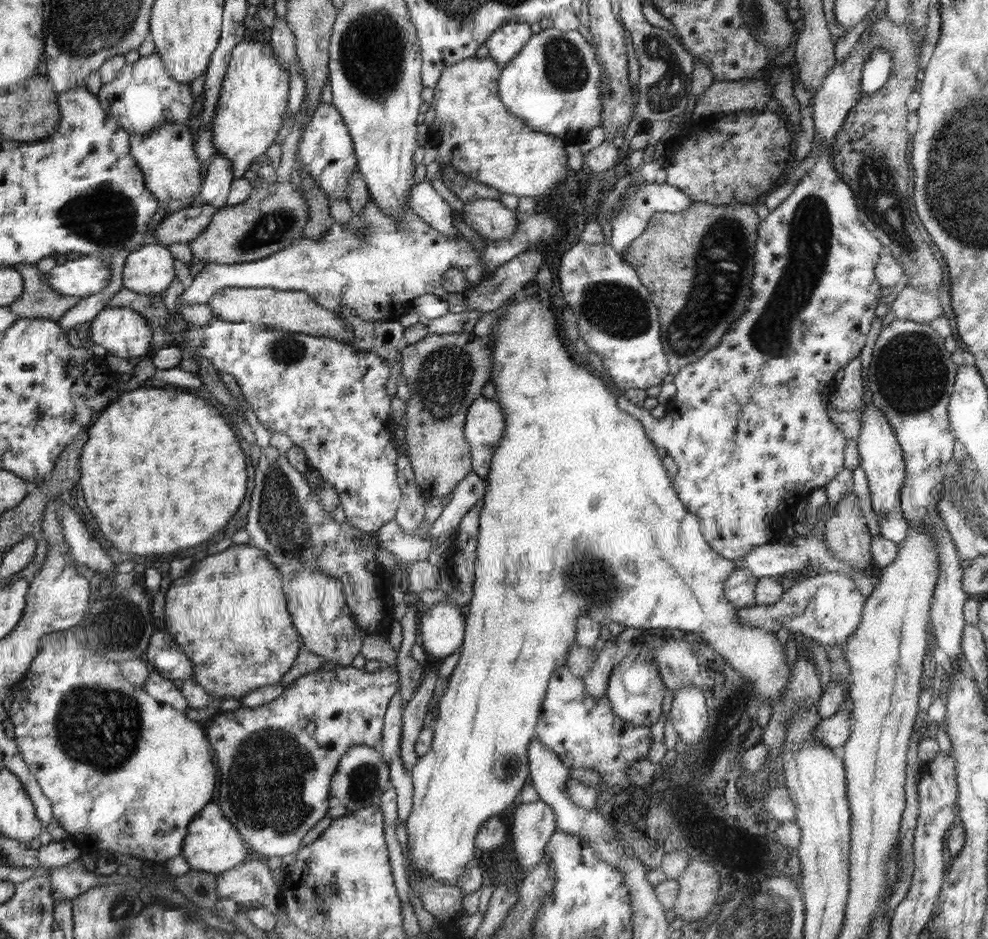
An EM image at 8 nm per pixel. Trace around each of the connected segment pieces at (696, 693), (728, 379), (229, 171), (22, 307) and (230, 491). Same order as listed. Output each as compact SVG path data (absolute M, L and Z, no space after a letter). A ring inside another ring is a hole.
M689 684L689 686L674 690L673 695L674 698L669 717L673 721L674 730L676 730L682 742L684 742L687 747L690 746L690 744L696 744L699 738L704 736L709 721L706 704L707 698L704 697L704 690L700 691L696 689L694 685Z
M867 40L860 43L852 49L842 63L836 63L828 76L824 79L820 90L814 94L813 114L814 130L822 138L822 149L820 159L816 165L810 169L795 186L794 191L785 199L776 209L769 212L768 216L760 221L755 242L754 251L754 280L752 280L752 296L749 298L747 309L738 320L736 320L730 329L724 334L724 337L713 350L704 354L697 362L687 365L680 373L676 374L672 383L676 385L677 394L669 404L678 412L676 418L666 416L662 420L653 418L644 407L634 405L624 396L620 396L620 407L626 411L626 414L632 418L638 419L642 426L645 427L646 434L658 445L658 448L664 448L666 455L672 457L678 465L678 474L674 476L674 486L676 487L677 497L681 499L690 511L700 519L701 533L704 535L706 542L712 547L714 552L721 554L724 558L737 560L744 558L750 550L770 543L777 542L782 535L790 533L793 525L791 516L795 505L801 499L807 498L814 489L822 488L828 484L844 469L844 448L846 448L845 434L833 423L827 411L831 397L837 390L834 374L840 369L844 369L848 362L861 356L866 339L875 314L878 311L880 302L882 302L883 286L876 278L875 268L879 257L886 251L886 247L866 228L861 221L859 210L854 198L854 191L840 178L840 175L834 170L831 163L831 146L834 144L838 131L842 128L847 112L855 105L861 90L861 70L864 61L874 49L882 49L875 42Z
M214 154L207 165L199 202L218 209L226 207L235 179L232 162L221 154Z
M16 264L12 266L24 282L24 292L10 307L21 317L44 317L58 322L61 317L69 312L82 298L57 293L47 281L45 274L37 265Z
M176 388L126 392L100 414L88 432L90 438L82 448L82 476L78 482L102 534L120 552L148 556L198 546L228 524L248 494L246 456L236 432L214 406L194 394Z

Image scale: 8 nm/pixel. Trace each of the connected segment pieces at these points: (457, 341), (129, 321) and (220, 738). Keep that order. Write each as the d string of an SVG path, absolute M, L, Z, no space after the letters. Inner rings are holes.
M460 332L460 334L438 334L429 333L423 340L416 344L408 345L405 350L401 352L401 374L405 376L406 383L410 390L412 390L412 397L406 401L406 414L403 418L403 424L406 430L406 438L404 442L408 446L406 456L410 460L411 468L415 475L415 481L423 488L427 488L430 496L446 496L452 490L456 489L462 480L473 473L472 450L467 438L465 437L465 418L469 410L469 406L473 405L478 398L482 396L482 389L490 381L490 370L492 367L492 351L485 344L485 338L476 336L473 332Z
M106 307L91 321L92 341L106 349L107 356L142 358L150 348L152 330L138 311L126 307Z
M352 665L333 670L317 670L289 684L274 700L250 708L215 714L208 722L210 742L217 754L222 786L218 786L218 806L226 810L226 818L242 834L255 855L288 856L300 849L304 836L318 824L328 810L334 772L342 755L352 745L377 748L384 736L384 718L389 702L398 688L396 667L381 665L375 672Z

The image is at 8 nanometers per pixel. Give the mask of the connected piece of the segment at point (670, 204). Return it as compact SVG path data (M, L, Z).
M645 182L638 190L622 195L618 204L619 213L612 222L612 236L610 236L609 243L618 252L622 252L628 248L633 240L636 240L645 232L648 228L649 218L654 213L669 212L674 214L684 212L693 204L693 200L683 190L666 182L662 184Z

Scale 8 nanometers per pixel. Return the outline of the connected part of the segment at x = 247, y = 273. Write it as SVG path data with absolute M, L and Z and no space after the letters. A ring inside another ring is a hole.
M371 198L367 200L363 212L355 214L348 223L335 223L327 230L327 233L318 240L297 239L285 249L261 258L254 262L241 262L238 264L214 264L206 262L204 268L191 278L184 291L177 298L177 304L209 304L209 301L221 292L223 288L273 288L285 291L300 291L312 295L319 305L334 311L338 318L344 322L346 330L354 330L352 323L346 321L344 314L339 314L340 307L348 307L358 314L358 318L366 322L384 322L385 320L399 321L403 315L412 310L412 299L421 294L435 294L447 301L449 312L464 312L469 310L465 291L451 292L444 290L442 286L443 274L450 268L458 268L464 273L467 288L476 286L486 273L492 273L499 266L512 261L519 254L532 251L538 246L548 244L556 233L558 219L549 211L520 212L515 209L518 219L517 231L512 238L506 240L485 240L486 245L482 249L482 255L474 251L470 241L466 241L462 235L446 236L436 230L430 223L420 218L416 213L401 214L397 218L384 214L376 202Z

